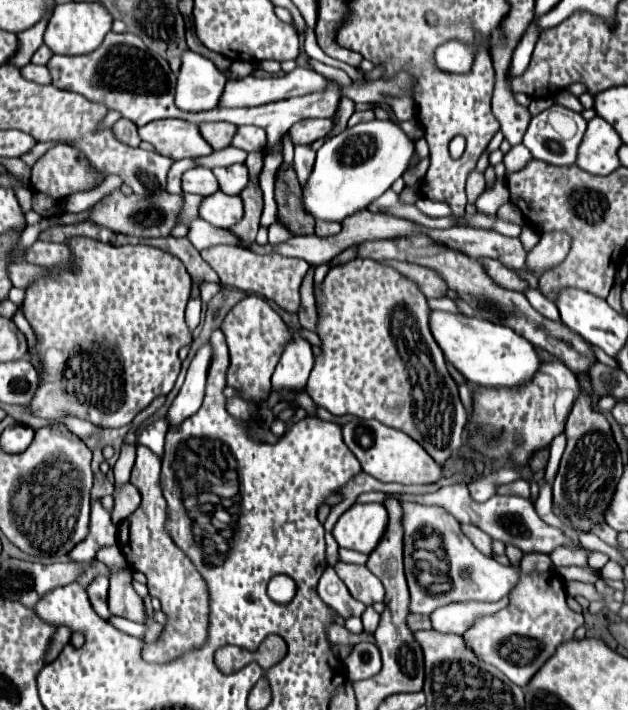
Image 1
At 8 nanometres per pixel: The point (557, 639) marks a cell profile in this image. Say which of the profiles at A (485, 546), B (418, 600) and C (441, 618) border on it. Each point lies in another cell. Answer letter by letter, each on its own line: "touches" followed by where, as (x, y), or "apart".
A: apart
B: touches (528, 573)
C: touches (477, 620)

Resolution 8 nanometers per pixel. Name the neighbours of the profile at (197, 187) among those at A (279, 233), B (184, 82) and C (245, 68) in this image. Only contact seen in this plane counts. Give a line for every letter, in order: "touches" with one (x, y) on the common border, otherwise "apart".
A: apart
B: apart
C: apart

